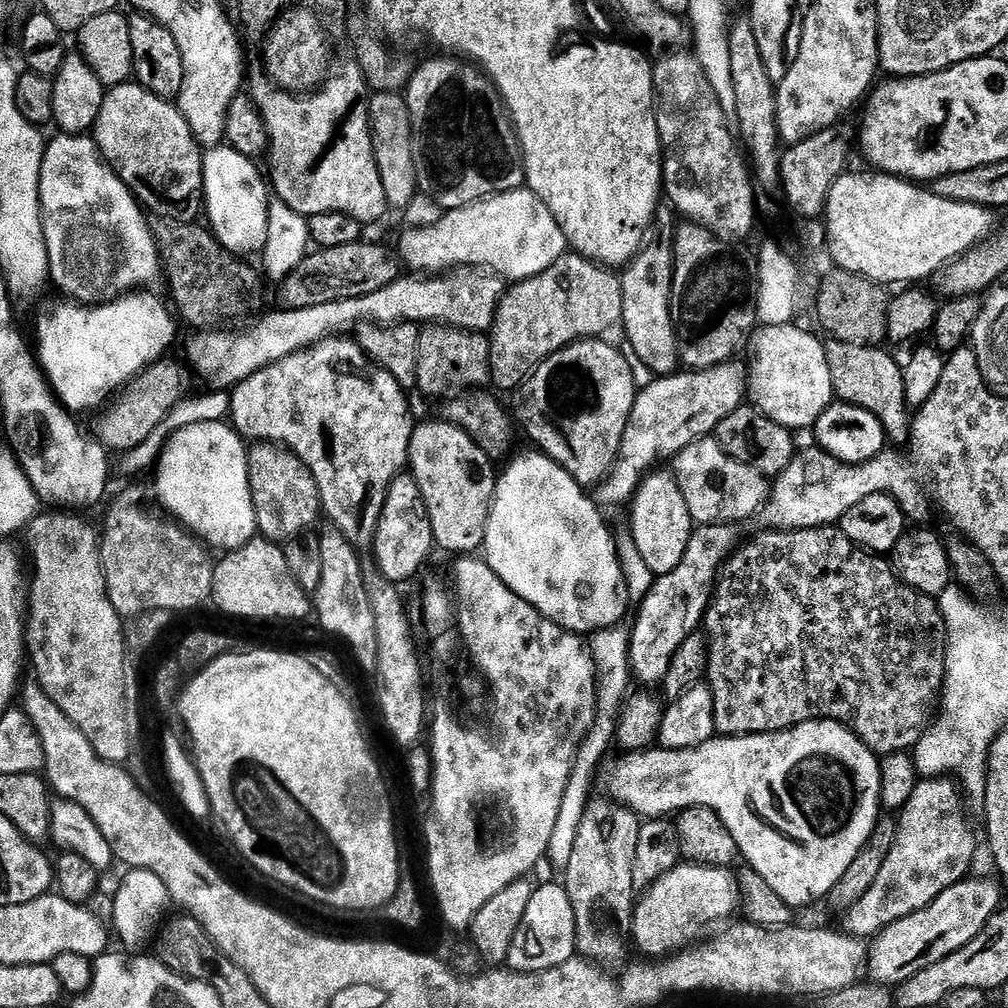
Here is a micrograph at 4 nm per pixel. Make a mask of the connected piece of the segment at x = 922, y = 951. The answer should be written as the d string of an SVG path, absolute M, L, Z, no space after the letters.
M965 878L938 894L925 908L886 925L876 933L867 949L866 976L871 983L899 986L912 976L936 968L948 955L961 950L976 938L998 910L1002 892L990 878Z

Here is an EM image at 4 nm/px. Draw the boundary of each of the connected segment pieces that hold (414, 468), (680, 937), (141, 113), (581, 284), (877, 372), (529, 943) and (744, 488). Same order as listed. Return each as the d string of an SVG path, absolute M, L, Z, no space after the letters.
M443 419L417 423L412 429L408 447L407 467L420 491L423 511L432 527L432 539L437 549L445 548L456 554L472 554L484 543L484 526L488 521L488 511L492 505L492 495L496 492L497 473L492 472L489 453L476 446L475 440L464 431Z
M680 862L645 891L641 897L645 898L635 903L630 919L635 938L642 940L643 952L650 955L647 957L657 960L681 951L689 943L690 928L706 926L739 909L740 886L730 873L725 868Z
M135 82L109 88L96 120L94 139L117 178L151 215L153 212L164 220L196 220L196 211L202 208L204 157L172 100L163 100Z
M566 254L550 270L513 283L501 296L492 318L488 342L491 383L504 392L519 389L531 372L559 348L603 337L607 328L617 327L622 314L620 281L613 269L579 254Z
M829 339L825 343L827 365L830 366L833 395L841 402L857 405L879 418L889 441L905 443L911 433L910 408L906 405L903 374L896 362L880 346L844 343Z
M563 883L544 884L541 888L539 885L533 891L530 906L526 906L526 914L522 914L522 922L510 942L507 967L517 974L559 968L567 960L573 959L576 952L575 936L574 910L571 909Z
M714 438L696 440L686 446L676 455L674 464L676 485L682 492L682 498L686 498L686 506L697 525L732 524L736 520L748 520L763 509L764 501L768 499L769 481L753 468L730 458Z

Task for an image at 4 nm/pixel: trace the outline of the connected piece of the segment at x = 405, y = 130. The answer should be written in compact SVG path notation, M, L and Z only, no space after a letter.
M399 91L376 92L367 101L367 122L372 131L372 149L374 150L374 162L378 166L378 178L382 180L382 190L386 192L389 209L403 210L412 198L418 193L415 182L414 157L411 154L411 116L407 108L405 97Z

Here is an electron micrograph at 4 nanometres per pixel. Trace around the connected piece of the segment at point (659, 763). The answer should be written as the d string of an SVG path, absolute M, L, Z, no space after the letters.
M811 720L810 722L806 722L805 724L799 724L796 728L789 728L786 732L753 732L747 736L721 736L717 735L715 738L711 740L705 741L704 744L697 746L696 748L688 748L682 749L680 751L665 751L665 750L657 750L658 752L654 752L655 750L645 750L645 751L633 751L631 754L625 755L625 760L618 763L616 769L612 772L612 792L617 796L619 803L623 805L623 807L627 809L633 810L637 816L640 818L664 818L669 814L667 812L672 812L671 814L679 813L681 810L685 808L709 808L710 810L714 810L714 814L718 814L718 818L722 818L722 822L726 826L726 830L730 830L730 838L734 838L734 842L736 843L736 851L742 857L742 860L745 860L744 864L747 865L749 869L757 872L766 880L766 885L770 886L774 893L782 900L782 902L789 906L789 908L793 910L799 910L799 908L804 908L807 904L812 904L815 900L822 901L825 898L828 898L831 894L831 891L834 890L838 886L839 879L842 878L844 874L846 874L846 870L850 869L850 864L854 862L856 858L859 856L858 846L862 846L862 838L860 836L840 836L840 837L832 837L831 839L821 839L815 832L808 832L808 830L796 830L796 846L792 846L792 842L786 842L786 838L784 838L784 844L778 844L778 832L777 828L772 830L770 826L770 816L766 818L762 818L762 812L766 814L770 814L770 810L768 808L762 808L762 806L772 806L772 802L776 800L780 800L780 802L786 802L786 800L782 800L782 790L784 790L784 777L788 775L788 769L792 768L792 764L795 764L797 760L803 760L804 756L814 756L816 752L821 755L827 756L835 756L837 760L842 760L850 768L852 768L853 772L858 772L858 774L862 774L862 781L866 782L864 784L864 790L866 790L866 795L868 797L875 797L877 793L880 791L880 760L878 759L876 753L871 752L870 749L865 746L861 740L853 732L849 730L849 728L845 728L843 724L838 724L833 720Z

